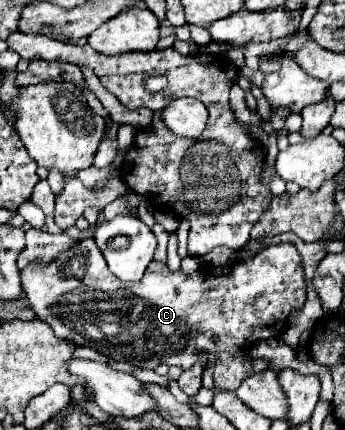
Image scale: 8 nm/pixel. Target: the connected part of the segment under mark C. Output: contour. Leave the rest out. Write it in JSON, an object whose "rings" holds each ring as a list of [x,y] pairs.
{"rings":[[[87,239],[79,245],[73,245],[69,251],[63,251],[59,259],[49,265],[31,263],[25,267],[21,271],[21,285],[37,319],[49,323],[57,337],[73,339],[77,345],[93,347],[107,357],[117,357],[117,361],[147,369],[155,369],[159,363],[165,363],[187,371],[197,363],[201,353],[207,353],[207,365],[215,365],[215,389],[221,391],[235,391],[237,385],[245,381],[245,375],[251,375],[247,369],[249,363],[255,363],[253,371],[267,369],[267,361],[251,357],[249,351],[257,341],[281,335],[287,327],[291,311],[301,309],[305,303],[301,255],[293,245],[287,243],[271,245],[245,261],[229,263],[225,267],[209,267],[209,273],[195,271],[193,275],[185,275],[183,269],[171,271],[167,261],[153,261],[141,281],[121,283],[107,269],[107,263],[95,241]]]}

